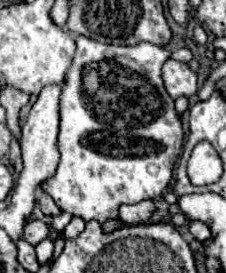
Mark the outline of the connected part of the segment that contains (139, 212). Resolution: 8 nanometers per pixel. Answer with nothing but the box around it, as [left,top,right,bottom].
[120,201,156,223]

